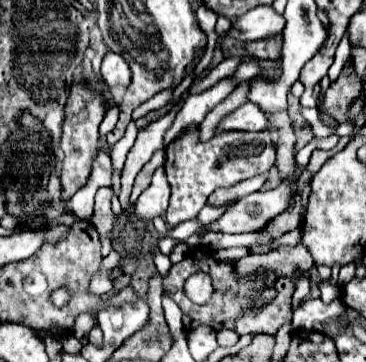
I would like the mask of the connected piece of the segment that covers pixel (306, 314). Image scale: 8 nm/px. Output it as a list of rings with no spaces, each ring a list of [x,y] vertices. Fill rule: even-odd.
[[[335,298],[331,305],[325,305],[321,299],[305,299],[299,309],[293,313],[293,329],[313,329],[317,321],[337,319],[346,309],[341,298]]]

